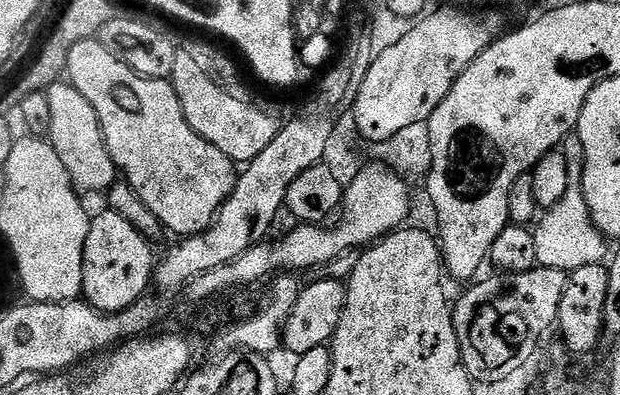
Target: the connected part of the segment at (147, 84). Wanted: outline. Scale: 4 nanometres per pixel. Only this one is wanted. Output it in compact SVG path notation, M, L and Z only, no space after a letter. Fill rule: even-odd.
M95 39L75 43L75 47L71 47L65 71L69 84L77 88L79 95L83 95L91 107L95 107L107 151L117 165L118 174L133 188L135 195L147 203L157 222L166 225L171 232L178 233L178 238L181 239L194 237L207 229L221 210L221 204L231 195L239 169L231 158L219 151L219 147L211 147L211 143L207 143L207 139L200 137L191 123L187 123L172 80L140 77L131 71L131 67L127 67L127 63L115 59L115 55L111 55L111 51L107 51L107 47Z

